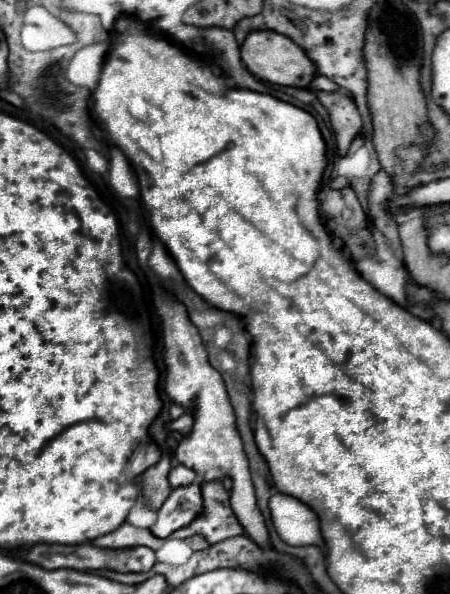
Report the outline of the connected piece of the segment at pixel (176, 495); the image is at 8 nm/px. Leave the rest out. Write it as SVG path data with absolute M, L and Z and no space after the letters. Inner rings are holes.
M200 484L174 488L168 500L158 510L158 520L150 526L150 532L158 538L168 538L172 532L192 524L202 514Z

